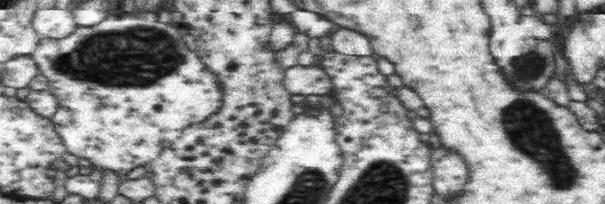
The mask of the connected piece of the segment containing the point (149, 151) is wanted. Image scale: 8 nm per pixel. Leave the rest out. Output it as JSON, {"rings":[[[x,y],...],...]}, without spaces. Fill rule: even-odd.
{"rings":[[[108,16],[94,26],[78,26],[68,36],[59,39],[49,39],[38,37],[38,40],[31,51],[30,57],[37,64],[39,74],[47,79],[48,90],[56,95],[60,108],[51,116],[54,126],[58,134],[62,136],[67,152],[79,157],[82,161],[89,161],[94,164],[98,171],[100,168],[110,168],[116,170],[120,175],[127,175],[128,172],[141,164],[158,160],[158,156],[166,148],[166,144],[170,144],[170,136],[174,136],[174,128],[194,128],[194,124],[202,124],[206,122],[206,118],[210,118],[212,114],[216,114],[222,106],[222,98],[224,98],[224,86],[222,80],[204,66],[204,62],[188,48],[188,44],[184,42],[184,37],[180,36],[180,30],[174,26],[158,22],[157,20],[144,20],[140,16]]]}

